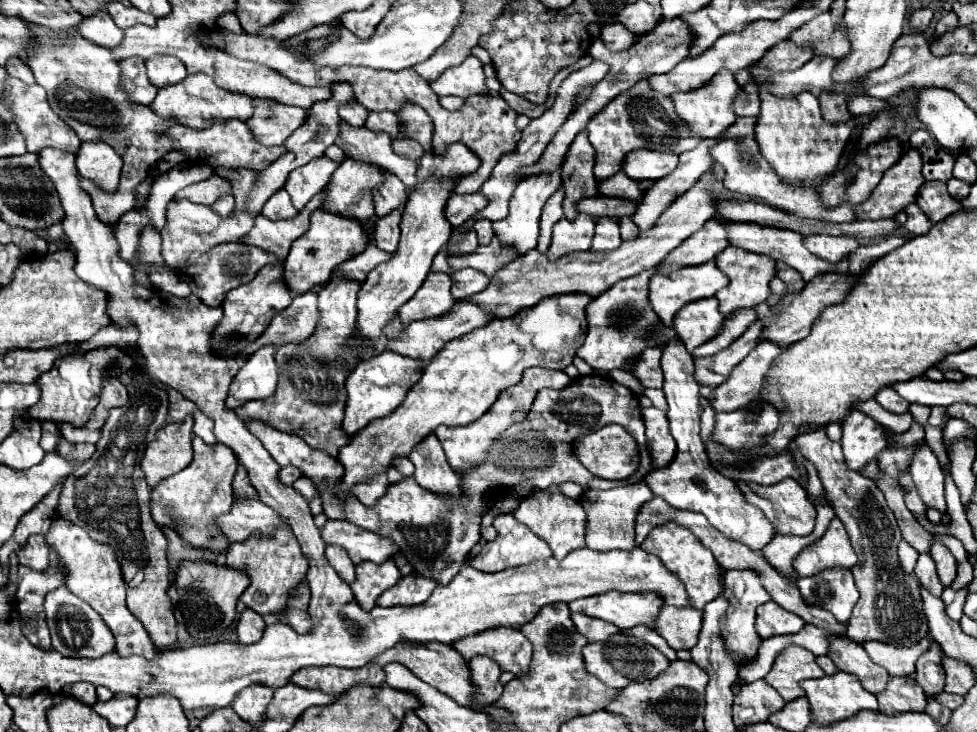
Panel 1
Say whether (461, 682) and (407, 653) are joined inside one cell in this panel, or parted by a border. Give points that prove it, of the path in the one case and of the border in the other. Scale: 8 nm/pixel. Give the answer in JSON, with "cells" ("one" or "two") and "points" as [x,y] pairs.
{"cells":"one","points":[[449,675],[420,664]]}

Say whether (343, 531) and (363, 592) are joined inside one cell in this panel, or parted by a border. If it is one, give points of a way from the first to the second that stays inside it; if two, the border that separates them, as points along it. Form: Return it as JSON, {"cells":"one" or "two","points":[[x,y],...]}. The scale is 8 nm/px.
{"cells":"two","points":[[355,565],[358,565],[360,564],[360,562],[365,561],[382,563],[388,560],[388,558],[394,557]]}

